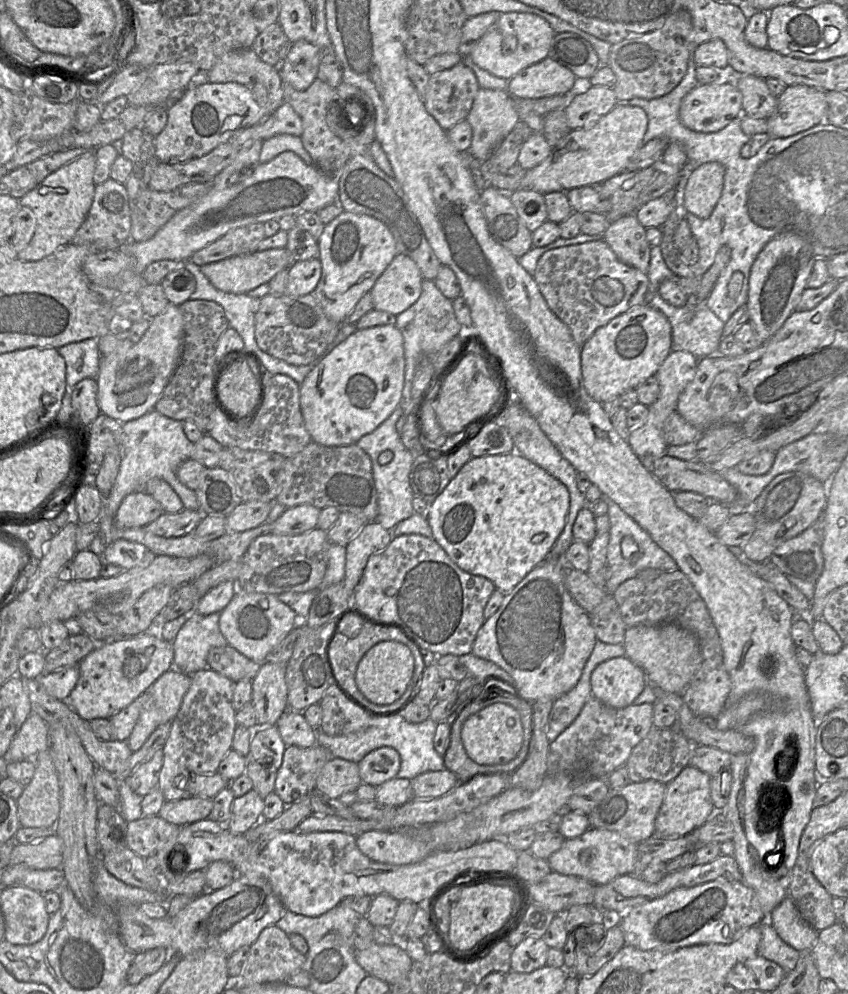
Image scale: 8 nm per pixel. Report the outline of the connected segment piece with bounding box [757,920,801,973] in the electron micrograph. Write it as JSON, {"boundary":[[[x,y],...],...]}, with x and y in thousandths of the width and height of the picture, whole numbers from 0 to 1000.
{"boundary":[[[902,926],[895,930],[897,946],[894,951],[894,962],[916,969],[929,979],[938,974],[945,959],[926,949],[916,940],[910,930]]]}

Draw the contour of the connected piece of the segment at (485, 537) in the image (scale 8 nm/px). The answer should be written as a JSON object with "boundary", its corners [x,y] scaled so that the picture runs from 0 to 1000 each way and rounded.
{"boundary":[[[605,450],[603,456],[599,457],[557,460],[541,473],[539,478],[531,483],[529,487],[514,502],[506,507],[502,521],[509,532],[511,542],[524,552],[537,567],[554,577],[575,581],[583,587],[586,593],[594,597],[600,597],[629,571],[645,561],[666,530],[671,512],[672,497],[669,490],[642,472],[610,457],[608,452]]]}

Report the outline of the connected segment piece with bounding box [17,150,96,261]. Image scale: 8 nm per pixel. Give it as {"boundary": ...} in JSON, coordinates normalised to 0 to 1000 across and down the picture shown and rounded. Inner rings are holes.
{"boundary":[[[101,151],[96,157],[59,174],[22,200],[26,207],[34,208],[40,213],[42,229],[35,243],[20,253],[21,261],[47,262],[84,243],[110,203],[113,187],[110,181],[112,167],[112,151]]]}

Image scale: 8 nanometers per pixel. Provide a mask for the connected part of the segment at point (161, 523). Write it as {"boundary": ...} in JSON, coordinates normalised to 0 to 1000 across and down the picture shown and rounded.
{"boundary":[[[216,511],[211,515],[192,515],[185,522],[173,527],[172,534],[191,540],[212,540],[229,534],[238,523],[235,513]]]}

